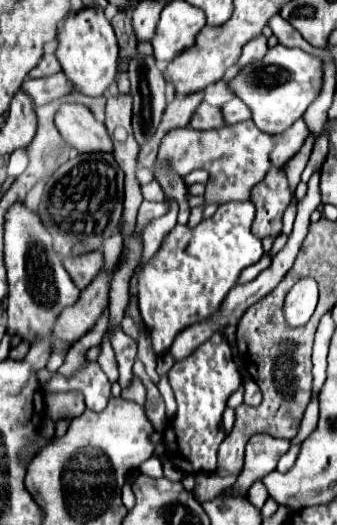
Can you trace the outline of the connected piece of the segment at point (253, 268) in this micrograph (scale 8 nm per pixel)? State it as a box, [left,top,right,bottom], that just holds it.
[238,253,272,283]

